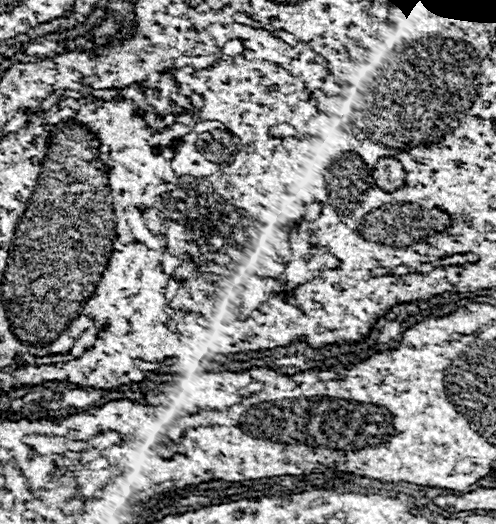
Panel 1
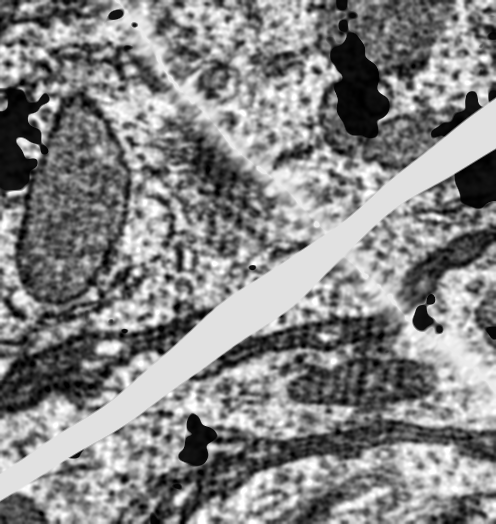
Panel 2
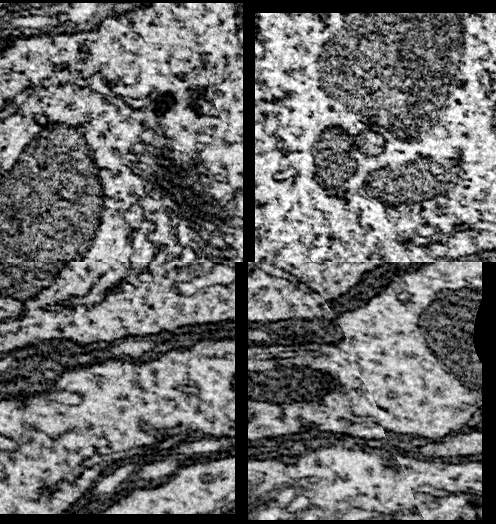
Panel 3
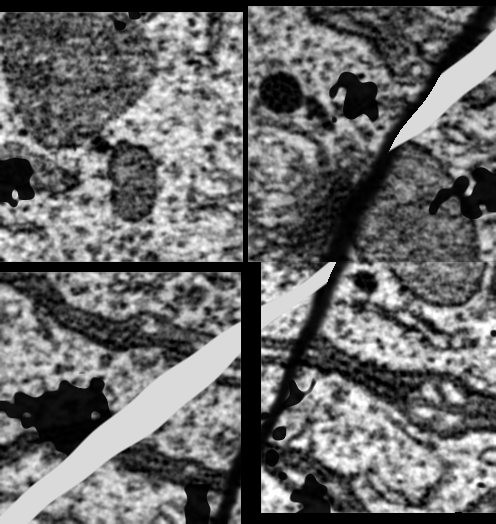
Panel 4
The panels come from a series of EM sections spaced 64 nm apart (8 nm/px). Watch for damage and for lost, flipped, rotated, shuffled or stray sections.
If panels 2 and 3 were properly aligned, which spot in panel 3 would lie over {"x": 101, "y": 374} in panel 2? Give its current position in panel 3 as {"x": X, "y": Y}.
{"x": 51, "y": 372}

